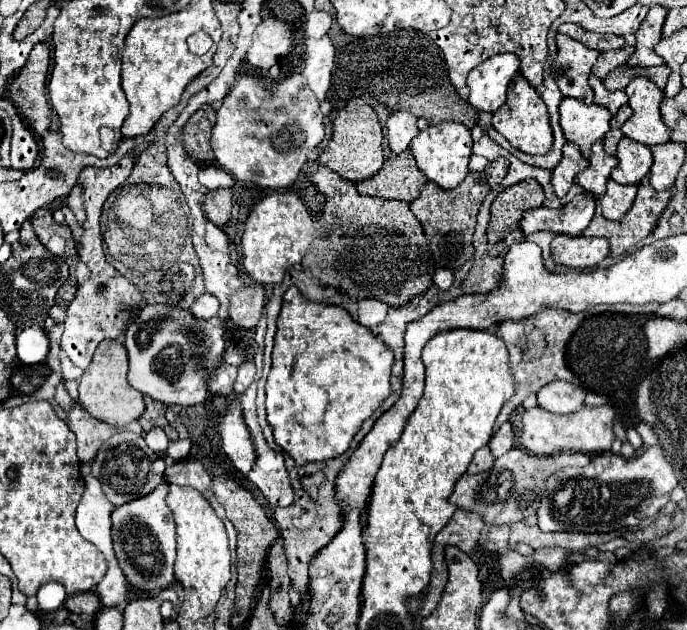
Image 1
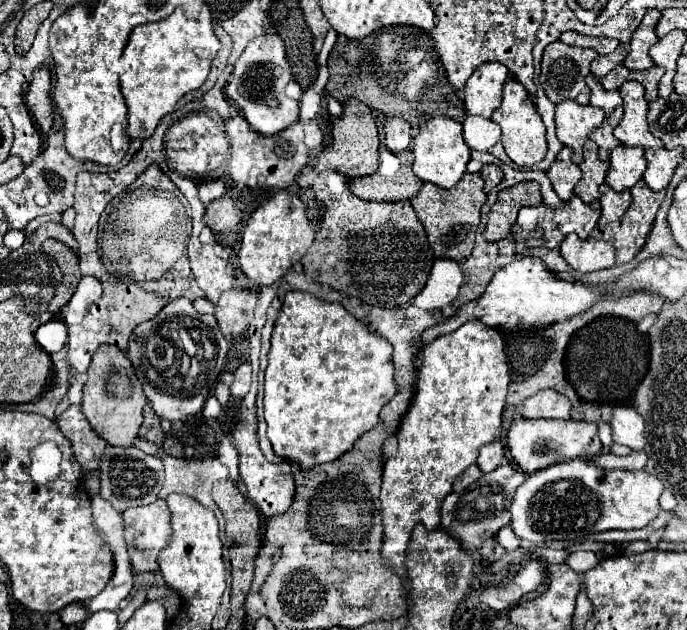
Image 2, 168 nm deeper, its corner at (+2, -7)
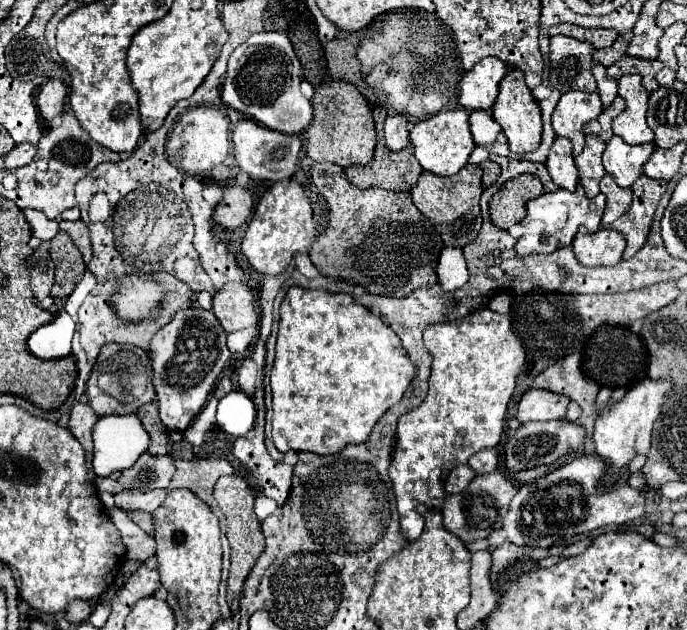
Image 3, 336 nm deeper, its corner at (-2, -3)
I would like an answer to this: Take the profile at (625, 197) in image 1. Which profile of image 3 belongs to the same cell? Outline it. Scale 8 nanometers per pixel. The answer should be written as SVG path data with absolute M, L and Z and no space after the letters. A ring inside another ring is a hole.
M605 174L599 182L599 188L601 192L605 194L607 198L607 204L605 204L605 210L603 210L603 226L609 226L611 222L615 222L631 204L631 188L621 188L615 184L613 176L611 174Z

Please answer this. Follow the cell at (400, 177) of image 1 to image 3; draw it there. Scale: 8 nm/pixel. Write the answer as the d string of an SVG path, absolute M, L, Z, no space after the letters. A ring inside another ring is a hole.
M377 136L375 156L365 166L349 166L345 168L347 180L357 188L381 186L385 190L411 190L419 178L423 168L417 164L413 156L411 144L399 152L391 152L383 136Z

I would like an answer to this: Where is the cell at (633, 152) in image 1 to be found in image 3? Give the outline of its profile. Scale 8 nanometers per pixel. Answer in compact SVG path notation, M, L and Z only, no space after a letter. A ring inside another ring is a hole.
M613 136L603 152L603 166L619 186L629 188L641 176L643 164L651 158L653 150L653 144L631 146L619 136Z

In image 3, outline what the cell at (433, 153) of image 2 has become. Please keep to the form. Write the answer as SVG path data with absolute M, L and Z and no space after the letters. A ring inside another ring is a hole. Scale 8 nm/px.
M467 110L439 112L419 124L415 124L409 140L413 144L413 154L415 154L417 162L423 166L423 170L437 174L437 176L457 174L467 164L467 158L475 148L475 142L473 142L471 130L469 130L469 112Z

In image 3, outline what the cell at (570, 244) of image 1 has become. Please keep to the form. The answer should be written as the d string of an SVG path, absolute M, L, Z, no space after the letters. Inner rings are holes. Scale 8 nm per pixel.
M599 228L593 234L579 230L571 246L583 266L615 266L623 256L625 238L611 228Z

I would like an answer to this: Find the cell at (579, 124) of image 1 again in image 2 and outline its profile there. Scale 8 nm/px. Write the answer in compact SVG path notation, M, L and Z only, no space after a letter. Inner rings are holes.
M563 100L555 110L555 126L559 140L573 148L571 160L581 164L583 160L583 144L605 120L605 112L595 106L579 106L575 100Z

